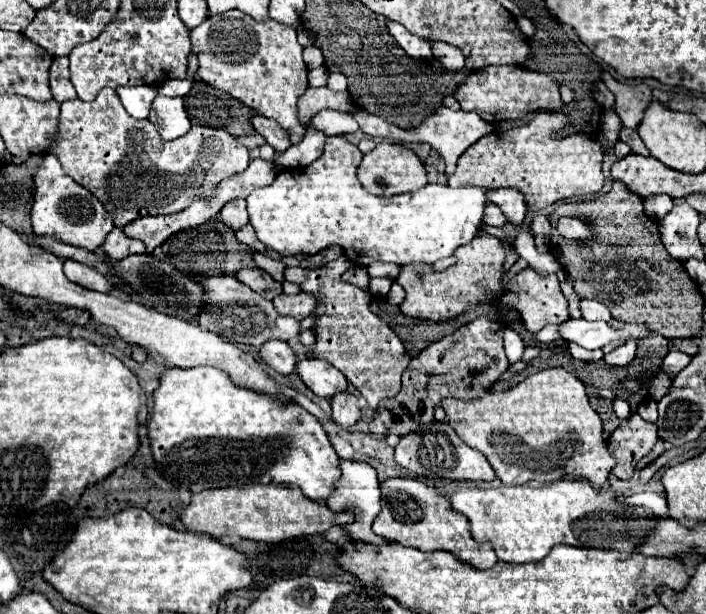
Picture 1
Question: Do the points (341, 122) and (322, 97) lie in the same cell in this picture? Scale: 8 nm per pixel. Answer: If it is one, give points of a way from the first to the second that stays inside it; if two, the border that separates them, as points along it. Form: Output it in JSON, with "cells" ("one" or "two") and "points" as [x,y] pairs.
{"cells":"two","points":[[311,122],[312,117],[314,117],[316,113],[319,113],[324,109],[337,109],[338,111],[351,112]]}

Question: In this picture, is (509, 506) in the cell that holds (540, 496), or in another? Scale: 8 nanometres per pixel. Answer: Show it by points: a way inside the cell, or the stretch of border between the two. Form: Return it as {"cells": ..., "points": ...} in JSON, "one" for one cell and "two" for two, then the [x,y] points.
{"cells":"one","points":[[525,505]]}

